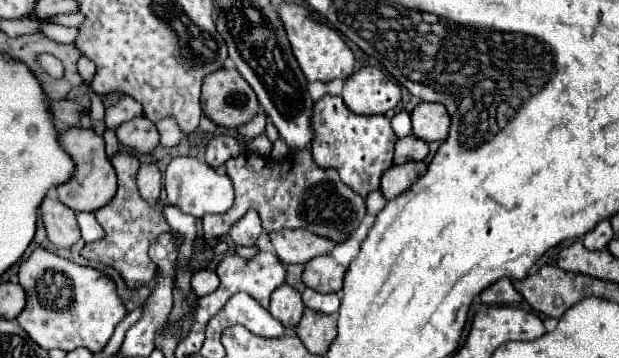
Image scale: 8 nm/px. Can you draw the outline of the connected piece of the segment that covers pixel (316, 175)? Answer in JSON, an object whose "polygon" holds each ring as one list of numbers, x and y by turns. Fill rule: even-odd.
{"polygon":[[309,148,291,150,285,160,273,160,269,156,261,156,255,150,245,150,225,162,225,166,227,176,233,180,235,186,235,204,225,214,203,218,205,240,225,236,247,210,255,210,263,220,265,232,303,228,341,244,351,238,351,234,359,228,361,220,367,214,365,198,349,190,349,186,341,182,337,170,323,170,315,166]]}

